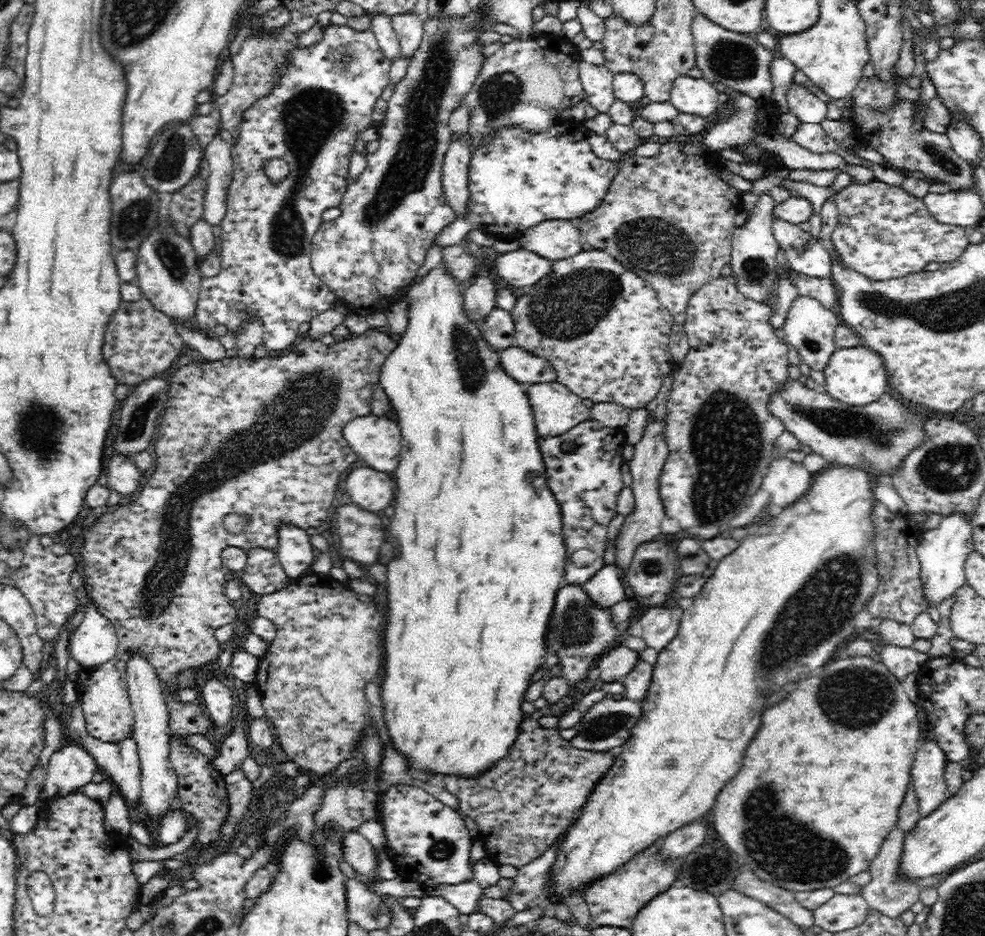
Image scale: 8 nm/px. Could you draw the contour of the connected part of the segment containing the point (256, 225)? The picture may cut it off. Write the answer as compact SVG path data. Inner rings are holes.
M347 25L344 26L326 26L323 27L323 38L320 42L309 46L296 48L290 56L288 56L288 62L286 62L286 70L282 72L280 76L280 82L272 88L272 92L268 97L264 96L260 100L256 101L255 104L243 113L242 123L239 127L239 138L234 141L231 147L231 158L233 161L233 178L228 185L227 193L225 194L225 215L221 222L222 234L220 234L221 244L221 269L220 272L216 273L216 276L203 277L199 299L196 305L195 315L196 324L200 328L199 332L204 333L206 336L213 338L214 340L220 341L224 347L228 349L228 336L234 334L234 322L238 322L238 314L236 310L248 310L244 316L250 316L252 318L252 323L255 320L260 320L262 324L262 336L260 336L260 344L266 348L268 352L282 352L290 346L294 345L294 339L300 335L298 332L298 326L302 322L310 322L315 316L330 310L333 307L336 300L336 295L333 294L330 287L322 283L316 275L313 274L311 267L311 245L312 238L319 226L323 223L322 212L327 208L336 208L339 206L341 201L341 196L347 189L346 179L348 179L349 174L349 163L350 154L355 145L357 137L365 130L374 125L372 120L372 113L376 101L381 98L382 90L386 86L391 86L392 82L389 77L390 70L390 60L385 58L385 54L381 51L378 41L376 40L376 35L370 30L355 31ZM280 157L291 166L291 172L288 177L279 184L274 184L271 180L266 177L266 172L264 172L264 161L272 160L272 158ZM218 324L224 324L228 326L228 332L224 336L216 336L214 328Z

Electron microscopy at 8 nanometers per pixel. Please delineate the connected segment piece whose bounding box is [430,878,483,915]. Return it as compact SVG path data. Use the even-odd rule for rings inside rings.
M468 879L460 884L438 885L430 889L432 896L440 896L455 906L462 914L472 914L483 897L483 889L476 879Z

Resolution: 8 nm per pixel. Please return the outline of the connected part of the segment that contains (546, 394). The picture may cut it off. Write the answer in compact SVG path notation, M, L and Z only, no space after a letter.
M558 381L531 384L526 389L540 437L560 436L591 418L591 409Z

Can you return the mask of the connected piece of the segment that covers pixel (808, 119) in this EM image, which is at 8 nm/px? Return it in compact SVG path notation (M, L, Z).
M792 82L786 94L789 112L796 116L800 123L821 124L827 119L827 104L815 94L809 93L806 87Z

